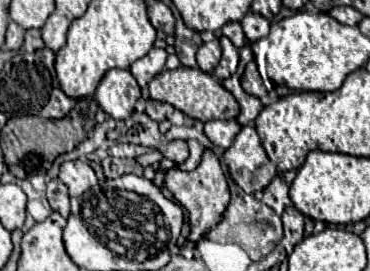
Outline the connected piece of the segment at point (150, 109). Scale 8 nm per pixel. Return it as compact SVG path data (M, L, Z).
M146 99L146 115L152 117L154 121L162 121L168 119L174 113L174 107L162 101L154 101L154 99Z

